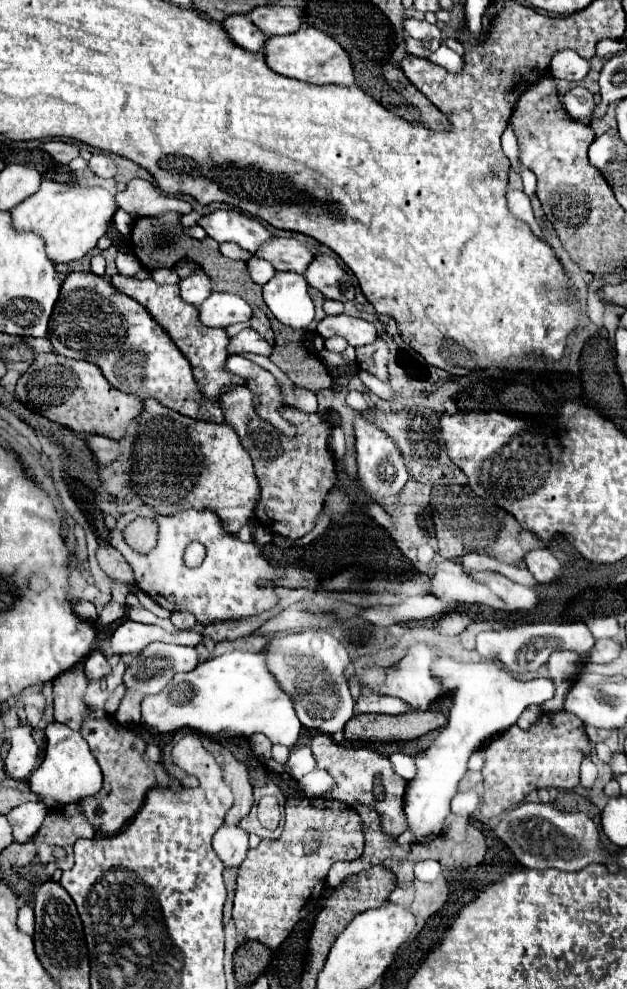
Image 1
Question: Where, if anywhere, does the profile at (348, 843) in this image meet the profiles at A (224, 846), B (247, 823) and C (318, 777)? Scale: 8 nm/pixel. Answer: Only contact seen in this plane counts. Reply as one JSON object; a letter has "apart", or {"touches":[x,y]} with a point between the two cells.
{"A":{"touches":[243,859]},"B":{"touches":[272,839]},"C":{"touches":[312,797]}}

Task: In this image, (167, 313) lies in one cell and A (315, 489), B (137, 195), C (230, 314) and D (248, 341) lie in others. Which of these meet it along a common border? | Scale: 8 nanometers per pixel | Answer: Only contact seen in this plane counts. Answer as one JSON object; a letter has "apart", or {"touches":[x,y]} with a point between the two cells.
{"A":{"touches":[227,389]},"B":"apart","C":{"touches":[205,325]},"D":{"touches":[227,346]}}

